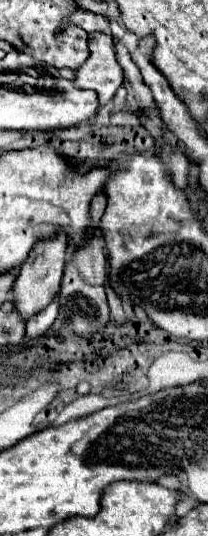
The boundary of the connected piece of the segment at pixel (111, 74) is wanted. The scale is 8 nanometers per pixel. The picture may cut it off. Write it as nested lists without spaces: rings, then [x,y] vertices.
[[[90,32],[88,34],[88,48],[90,56],[88,60],[74,70],[76,88],[94,90],[98,94],[100,106],[106,106],[116,90],[122,86],[122,68],[114,56],[114,44],[108,34],[102,32]]]

